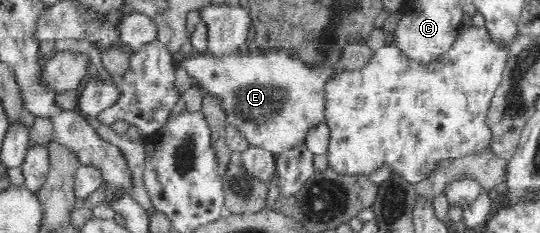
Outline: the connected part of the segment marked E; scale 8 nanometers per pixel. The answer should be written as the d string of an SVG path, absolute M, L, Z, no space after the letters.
M281 46L274 50L259 50L240 54L239 51L215 57L210 54L192 54L189 57L177 58L177 65L192 76L193 84L201 92L210 92L216 96L226 112L227 124L238 129L252 147L273 152L274 156L285 150L290 150L298 144L303 144L308 131L314 126L325 122L327 97L325 88L328 81L334 80L336 74L328 64L308 66L300 60L292 58L292 54Z

